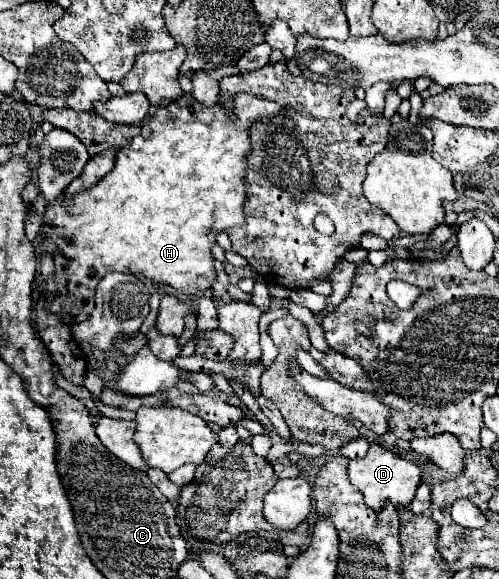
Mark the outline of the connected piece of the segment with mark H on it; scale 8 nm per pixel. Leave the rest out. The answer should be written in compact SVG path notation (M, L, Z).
M188 93L188 95L182 95L178 101L170 103L168 107L160 107L142 127L142 133L136 135L132 139L132 143L128 143L126 147L122 147L118 153L116 153L116 163L114 163L114 169L102 177L102 181L98 181L96 185L76 193L72 197L70 203L66 203L64 199L58 199L54 203L48 203L46 205L46 211L44 211L44 223L40 227L40 233L42 233L42 241L40 241L40 253L48 251L52 257L54 257L54 277L42 277L38 275L34 279L34 287L38 289L40 297L44 297L44 307L54 313L62 323L66 325L72 325L72 323L82 323L86 321L86 317L92 313L94 309L94 291L96 291L96 285L100 283L100 279L110 273L110 271L118 271L118 273L132 273L132 275L144 275L148 281L156 281L160 285L170 285L174 287L178 293L184 293L184 295L196 295L196 293L202 293L206 289L212 287L212 283L216 281L216 273L214 273L214 265L212 265L212 251L210 247L216 243L216 235L228 227L234 227L234 225L244 225L246 223L246 217L242 213L242 205L246 201L246 185L244 185L244 171L246 171L246 157L250 153L250 137L248 137L248 129L254 121L266 117L266 115L278 115L282 113L282 107L278 103L272 103L272 101L266 101L266 99L258 99L254 95L248 95L248 93L240 93L236 95L234 99L236 103L236 109L234 109L234 117L228 117L228 113L224 111L222 105L214 105L210 109L206 109L204 105L198 105L198 101L194 101L194 97Z

